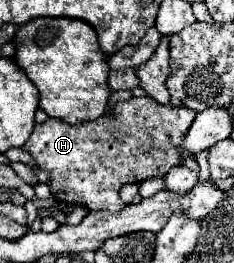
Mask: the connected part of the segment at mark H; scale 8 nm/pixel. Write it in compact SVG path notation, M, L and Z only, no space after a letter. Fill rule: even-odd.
M133 97L119 101L113 109L115 117L101 115L97 121L65 125L59 119L37 123L29 141L23 145L41 169L51 173L51 193L55 199L87 207L89 211L117 213L125 207L119 189L129 183L163 177L171 167L183 165L193 153L181 147L195 111L187 107L159 105L149 97Z

